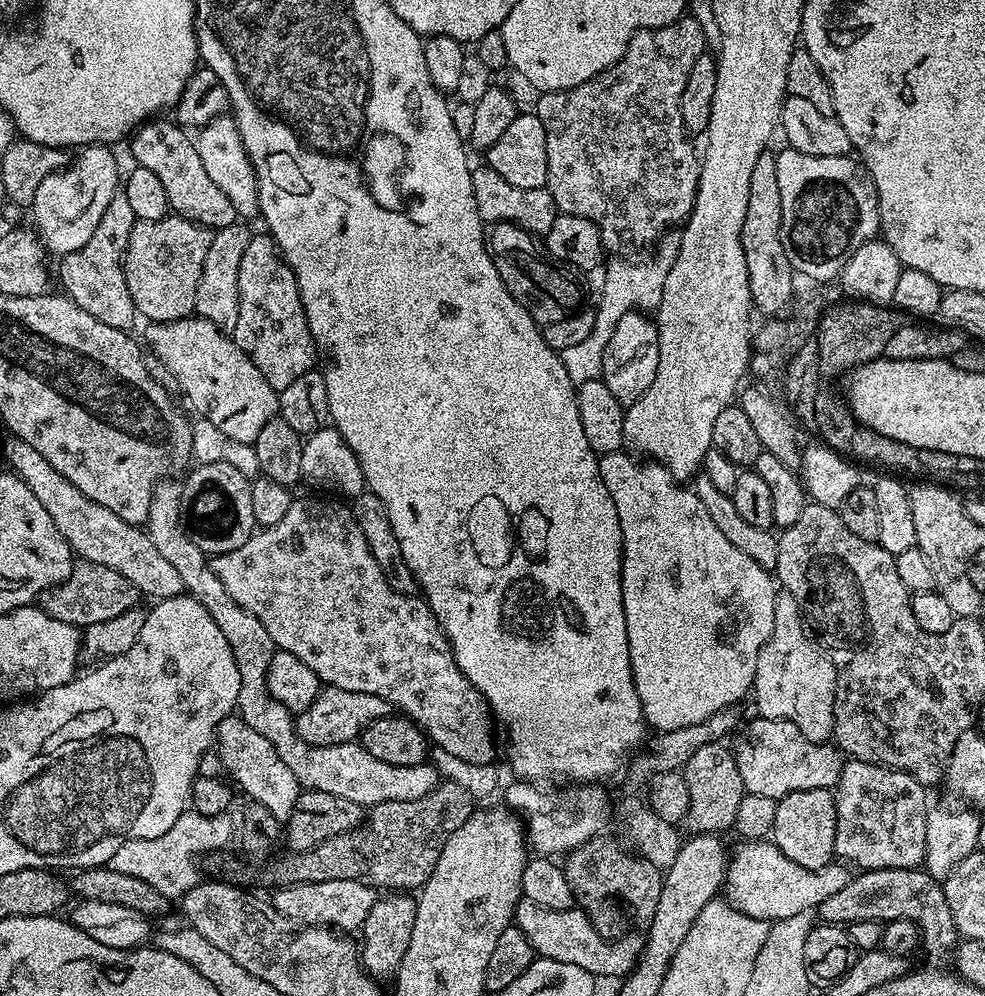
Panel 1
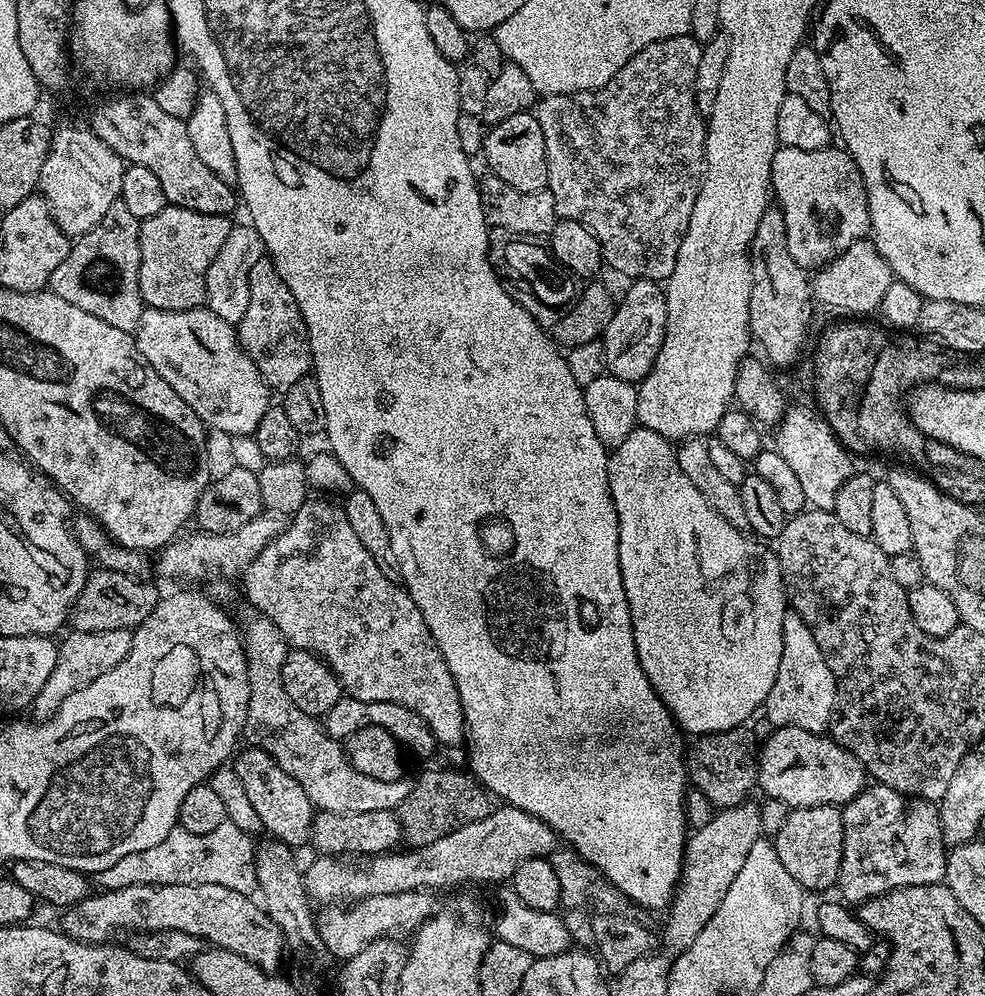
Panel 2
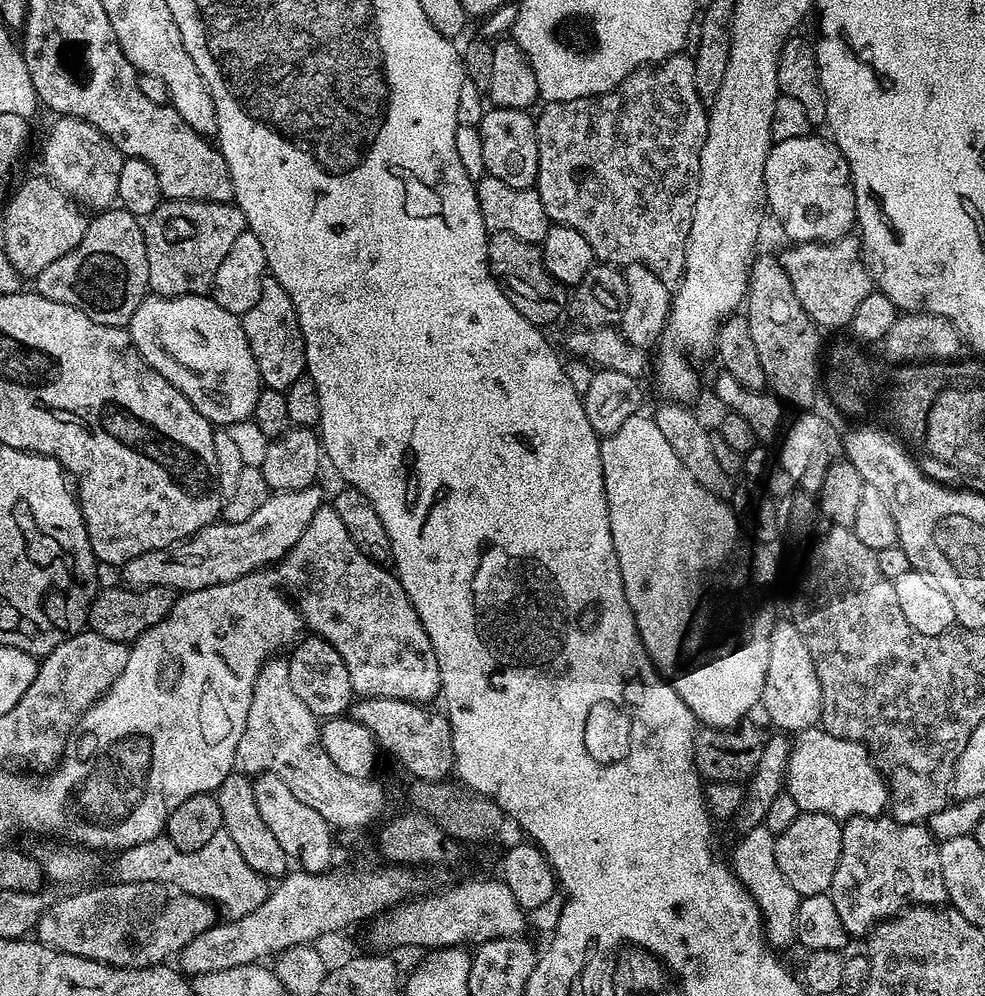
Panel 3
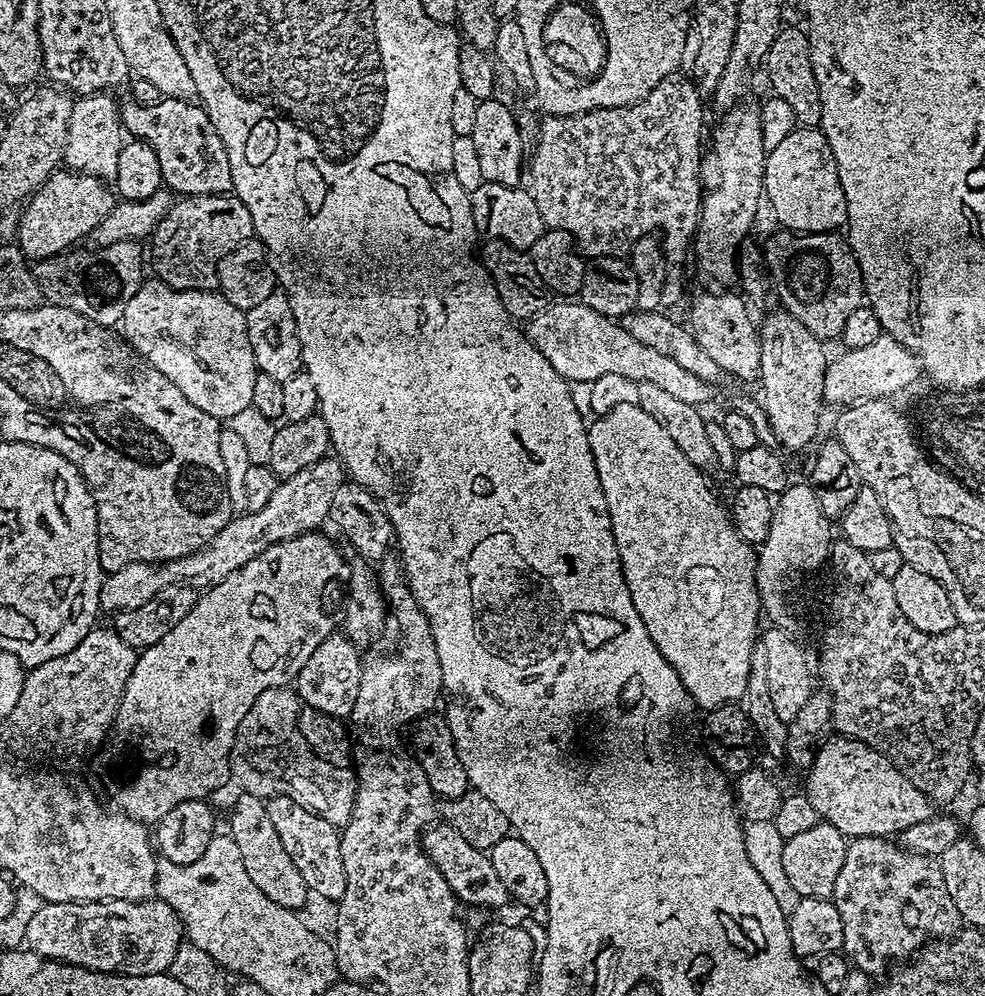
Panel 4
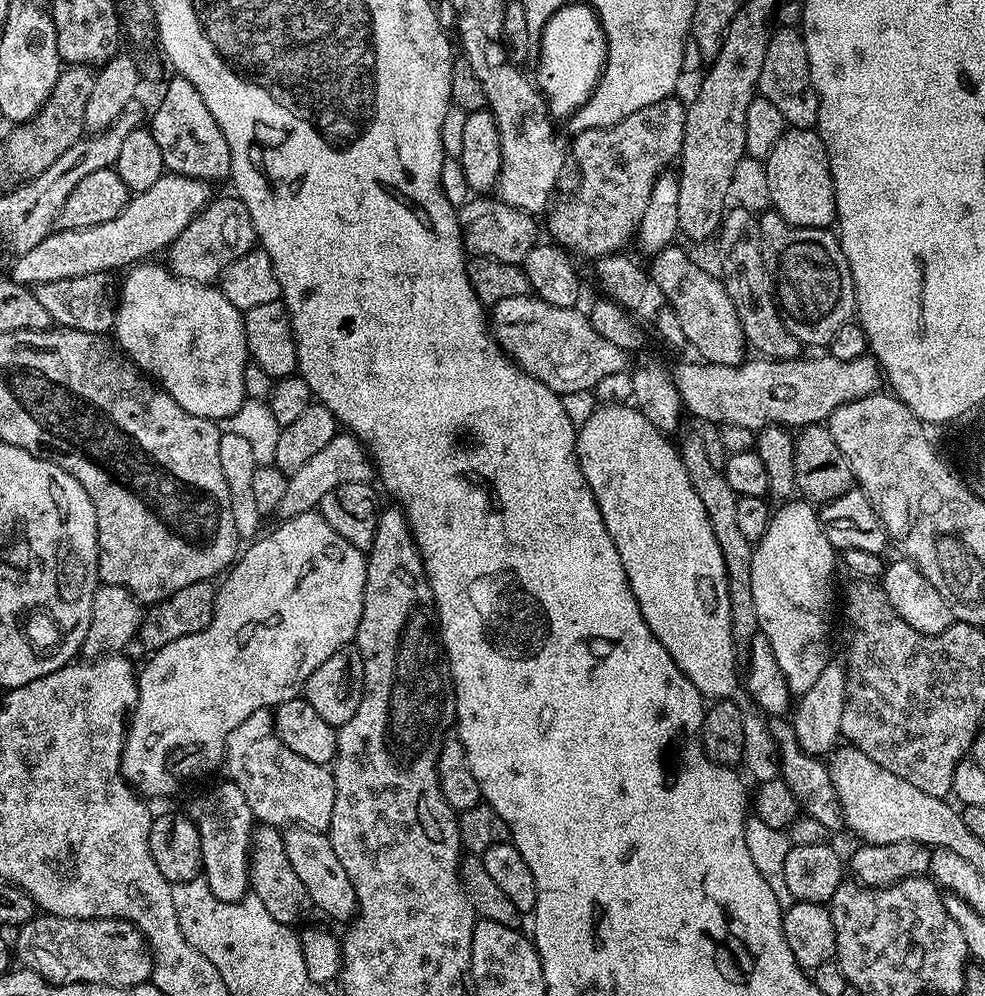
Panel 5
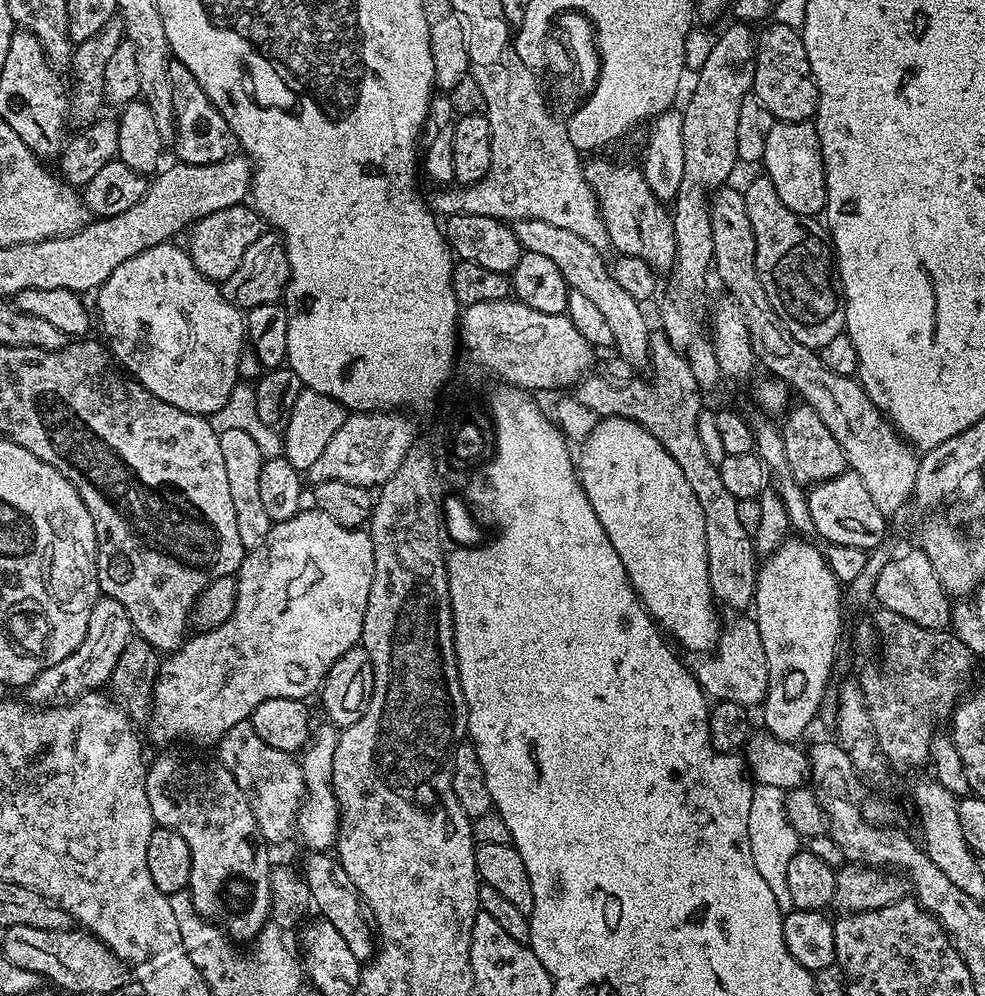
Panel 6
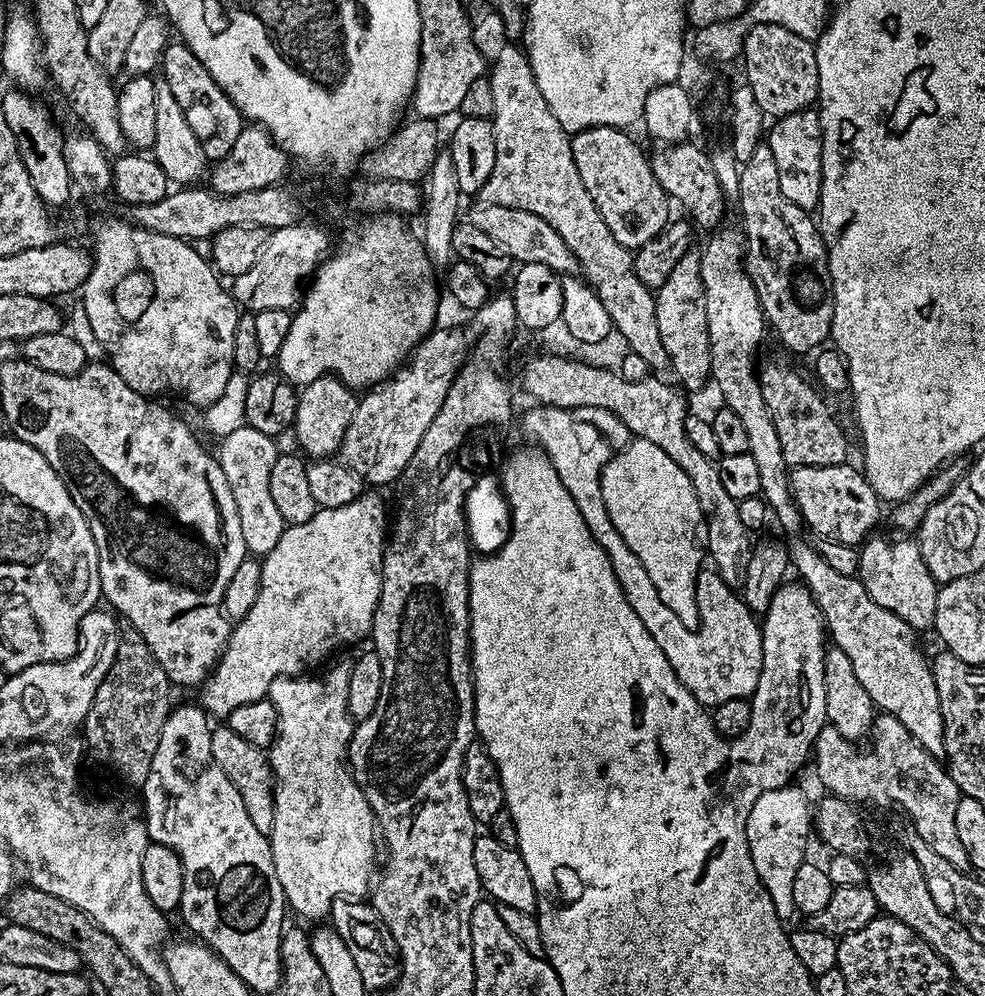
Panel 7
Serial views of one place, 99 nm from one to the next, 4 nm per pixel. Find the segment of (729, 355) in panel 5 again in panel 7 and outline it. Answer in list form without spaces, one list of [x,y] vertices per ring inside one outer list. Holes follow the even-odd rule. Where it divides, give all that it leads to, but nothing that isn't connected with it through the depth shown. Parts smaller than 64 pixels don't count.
[[[587,128],[575,133],[571,141],[578,178],[582,178],[586,194],[590,194],[598,214],[602,214],[602,222],[610,226],[610,234],[617,242],[635,250],[668,227],[670,197],[658,178],[654,178],[649,153],[644,153],[628,135],[618,128]]]

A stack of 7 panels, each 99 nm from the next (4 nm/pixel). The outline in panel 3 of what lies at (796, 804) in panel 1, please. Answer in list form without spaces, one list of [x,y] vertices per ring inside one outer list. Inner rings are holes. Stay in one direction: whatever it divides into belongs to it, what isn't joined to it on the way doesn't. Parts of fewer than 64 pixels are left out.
[[[801,812],[794,822],[790,822],[787,830],[776,837],[774,858],[778,862],[778,870],[794,886],[801,898],[828,892],[832,886],[834,870],[838,870],[838,858],[842,854],[841,821],[832,816],[817,812]]]

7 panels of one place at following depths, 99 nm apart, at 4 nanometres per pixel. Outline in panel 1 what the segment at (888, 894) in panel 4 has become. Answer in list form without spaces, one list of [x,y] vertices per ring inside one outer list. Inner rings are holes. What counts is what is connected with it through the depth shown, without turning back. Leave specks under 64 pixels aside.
[[[849,759],[840,769],[840,777],[834,789],[836,797],[836,837],[834,850],[841,861],[857,869],[918,868],[926,854],[926,818],[930,801],[925,785],[913,776],[885,768],[882,764],[867,764],[864,760]]]

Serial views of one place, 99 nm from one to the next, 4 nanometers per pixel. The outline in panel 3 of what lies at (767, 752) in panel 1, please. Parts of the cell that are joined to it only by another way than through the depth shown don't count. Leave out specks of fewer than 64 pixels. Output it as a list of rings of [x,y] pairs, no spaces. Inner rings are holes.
[[[820,726],[795,733],[793,740],[788,766],[783,769],[783,787],[798,802],[801,812],[826,814],[843,822],[852,816],[879,816],[889,807],[885,777],[858,742],[838,738]]]

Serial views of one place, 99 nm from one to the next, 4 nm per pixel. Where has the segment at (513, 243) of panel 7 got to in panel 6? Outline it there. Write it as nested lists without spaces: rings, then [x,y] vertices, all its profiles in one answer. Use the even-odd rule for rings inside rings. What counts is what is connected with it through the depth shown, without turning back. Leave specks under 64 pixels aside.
[[[517,220],[514,227],[516,237],[525,252],[543,254],[544,257],[550,258],[550,262],[554,262],[554,266],[562,270],[562,278],[566,278],[569,289],[583,294],[589,302],[594,302],[594,306],[598,306],[598,310],[602,310],[610,330],[614,333],[616,339],[614,348],[619,356],[626,358],[626,362],[630,362],[630,366],[634,366],[637,370],[647,369],[650,325],[648,326],[648,320],[640,309],[643,308],[641,301],[630,298],[630,294],[626,294],[626,290],[622,290],[622,286],[614,282],[609,261],[607,259],[604,261],[605,253],[601,249],[590,246],[586,238],[578,238],[578,234],[572,233],[571,230],[562,230],[562,226],[553,226],[550,222]]]

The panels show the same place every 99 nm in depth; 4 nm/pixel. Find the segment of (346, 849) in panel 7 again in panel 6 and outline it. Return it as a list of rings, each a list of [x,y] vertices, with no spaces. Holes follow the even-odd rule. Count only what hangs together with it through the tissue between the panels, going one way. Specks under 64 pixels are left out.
[[[331,723],[313,731],[302,755],[299,757],[300,768],[304,771],[304,787],[306,795],[296,815],[295,831],[300,832],[300,840],[308,850],[328,850],[335,845],[340,831],[340,807],[332,789],[332,759],[338,732]]]

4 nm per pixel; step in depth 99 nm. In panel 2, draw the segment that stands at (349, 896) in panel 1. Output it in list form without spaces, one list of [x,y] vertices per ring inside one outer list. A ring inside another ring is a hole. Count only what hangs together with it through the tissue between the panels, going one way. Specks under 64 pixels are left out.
[[[419,890],[406,893],[380,894],[377,897],[366,897],[364,900],[357,900],[347,906],[332,906],[324,910],[318,916],[319,934],[323,948],[329,951],[337,961],[343,962],[350,959],[358,950],[370,946],[370,942],[383,940],[385,938],[404,938],[404,935],[415,933],[416,929],[424,925],[424,921],[433,915],[432,900],[427,891]]]

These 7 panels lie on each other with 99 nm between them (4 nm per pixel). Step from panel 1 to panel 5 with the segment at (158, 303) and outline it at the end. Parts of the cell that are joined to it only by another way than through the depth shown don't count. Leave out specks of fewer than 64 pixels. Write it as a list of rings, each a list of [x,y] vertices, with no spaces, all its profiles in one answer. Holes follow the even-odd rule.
[[[229,194],[221,200],[213,199],[204,211],[193,218],[190,226],[186,226],[186,230],[174,238],[174,242],[166,249],[166,264],[175,276],[181,276],[183,280],[212,286],[235,260],[251,252],[256,243],[250,210],[246,210],[244,203],[235,195]]]

